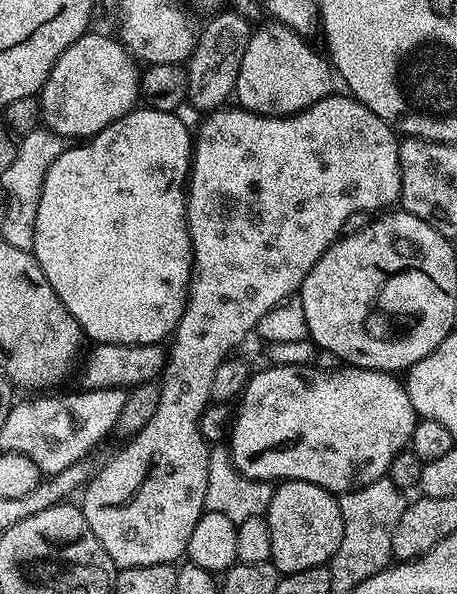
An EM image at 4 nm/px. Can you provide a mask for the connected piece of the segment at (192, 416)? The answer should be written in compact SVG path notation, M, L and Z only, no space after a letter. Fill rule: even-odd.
M333 93L327 95L322 101L310 105L305 111L296 115L281 117L278 115L256 115L252 111L235 109L217 109L207 116L208 119L199 124L198 138L194 143L192 162L190 164L190 178L186 183L186 210L188 212L188 232L192 238L192 282L188 288L188 303L184 307L182 317L178 321L171 340L172 351L167 352L167 362L164 364L164 373L159 380L160 396L158 407L154 409L154 415L137 435L131 436L128 443L100 472L91 476L90 482L83 488L84 503L82 510L90 529L94 529L94 537L106 549L106 553L117 568L145 567L146 565L158 565L159 563L175 564L185 558L190 541L190 533L194 533L194 525L198 525L200 516L204 514L204 498L206 497L206 477L208 476L208 453L210 444L202 437L200 432L200 418L204 408L210 403L210 381L214 381L214 373L218 365L229 358L232 346L239 339L244 338L252 331L257 330L260 318L267 316L273 308L283 304L289 297L295 296L304 284L304 278L314 269L318 257L330 244L341 238L346 217L350 217L359 211L369 213L388 209L399 200L400 197L400 144L397 132L378 113L366 109L353 99L351 94Z

